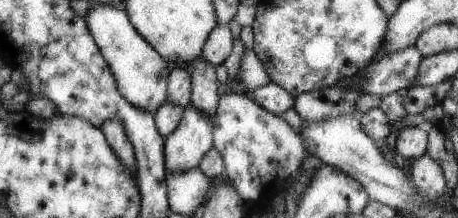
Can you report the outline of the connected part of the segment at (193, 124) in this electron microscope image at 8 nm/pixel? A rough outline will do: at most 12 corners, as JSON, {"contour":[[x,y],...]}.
{"contour":[[185,105],[164,137],[164,169],[197,168],[211,145],[211,119]]}

